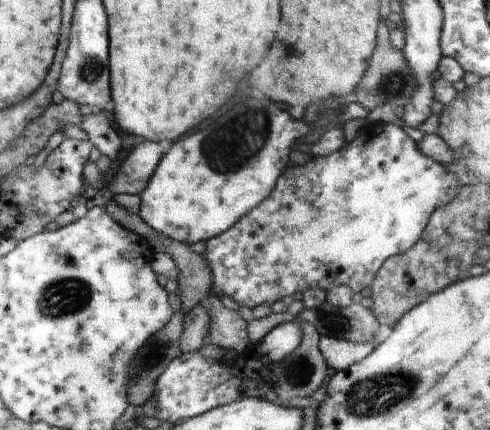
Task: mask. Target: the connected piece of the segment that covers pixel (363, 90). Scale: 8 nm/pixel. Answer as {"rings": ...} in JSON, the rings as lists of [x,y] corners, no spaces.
{"rings":[[[383,20],[379,24],[379,28],[377,28],[377,42],[371,55],[369,68],[365,70],[361,82],[357,84],[357,90],[354,90],[357,95],[357,103],[373,114],[375,114],[375,108],[378,106],[389,105],[393,108],[407,106],[411,96],[413,96],[413,92],[417,90],[417,78],[411,72],[411,68],[409,68],[409,64],[407,64],[407,60],[403,56],[403,50],[391,46],[389,32],[390,30],[387,28],[385,20]]]}

